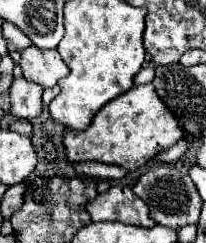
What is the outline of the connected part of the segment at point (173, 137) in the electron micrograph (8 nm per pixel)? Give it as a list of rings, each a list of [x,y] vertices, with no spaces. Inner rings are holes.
[[[151,83],[135,85],[131,91],[125,91],[107,103],[107,107],[95,115],[93,123],[85,131],[77,133],[67,129],[63,143],[67,147],[69,161],[101,161],[107,165],[123,167],[127,171],[135,171],[161,151],[181,141],[185,137],[183,125],[175,115],[171,115],[169,107],[159,101],[159,95],[155,95],[153,89],[155,87],[151,87]]]

